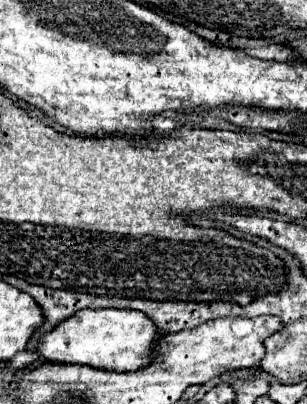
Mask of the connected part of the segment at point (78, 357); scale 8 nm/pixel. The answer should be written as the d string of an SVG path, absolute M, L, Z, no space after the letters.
M86 308L72 314L68 320L62 320L56 328L46 332L36 352L44 362L62 362L62 364L84 364L92 368L130 372L152 362L154 342L162 334L156 330L156 324L138 310L114 310L114 308Z

